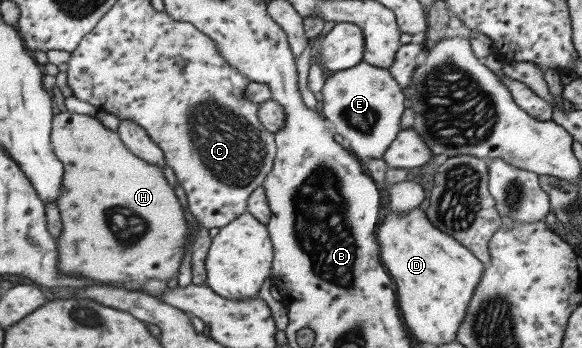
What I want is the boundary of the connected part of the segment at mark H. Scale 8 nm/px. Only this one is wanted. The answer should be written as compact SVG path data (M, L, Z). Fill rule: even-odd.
M55 112L49 140L51 150L63 165L62 190L56 201L62 224L60 235L55 238L58 271L62 275L87 277L97 284L137 283L143 286L148 278L166 282L172 276L176 277L190 234L177 197L163 177L162 169L131 154L116 131L105 128L95 116Z

